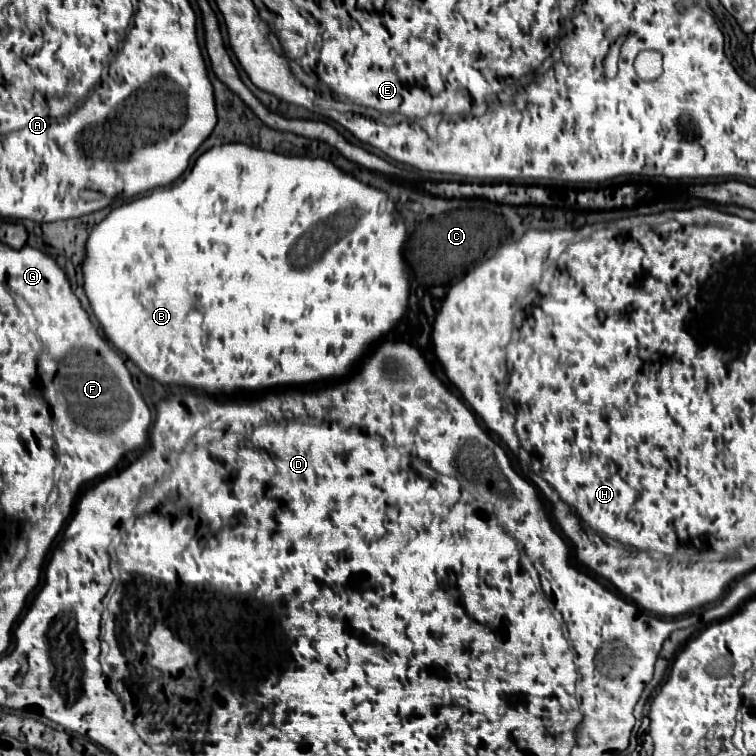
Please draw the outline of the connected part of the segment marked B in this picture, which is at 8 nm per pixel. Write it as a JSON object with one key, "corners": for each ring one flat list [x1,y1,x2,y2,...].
{"corners":[[226,143,202,153,182,181,170,187,158,187,150,195,112,209,112,213,92,229,82,263,84,293,106,341,122,351,144,375,158,383,190,387,208,395,234,395,242,391,250,393,288,385,298,387,318,381,334,381,348,377,370,347,404,319,410,297,410,273,402,255,406,239,406,221,398,213,394,201,390,201,390,195,358,181,350,173,344,173,334,163,322,157,286,157,250,145]]}

